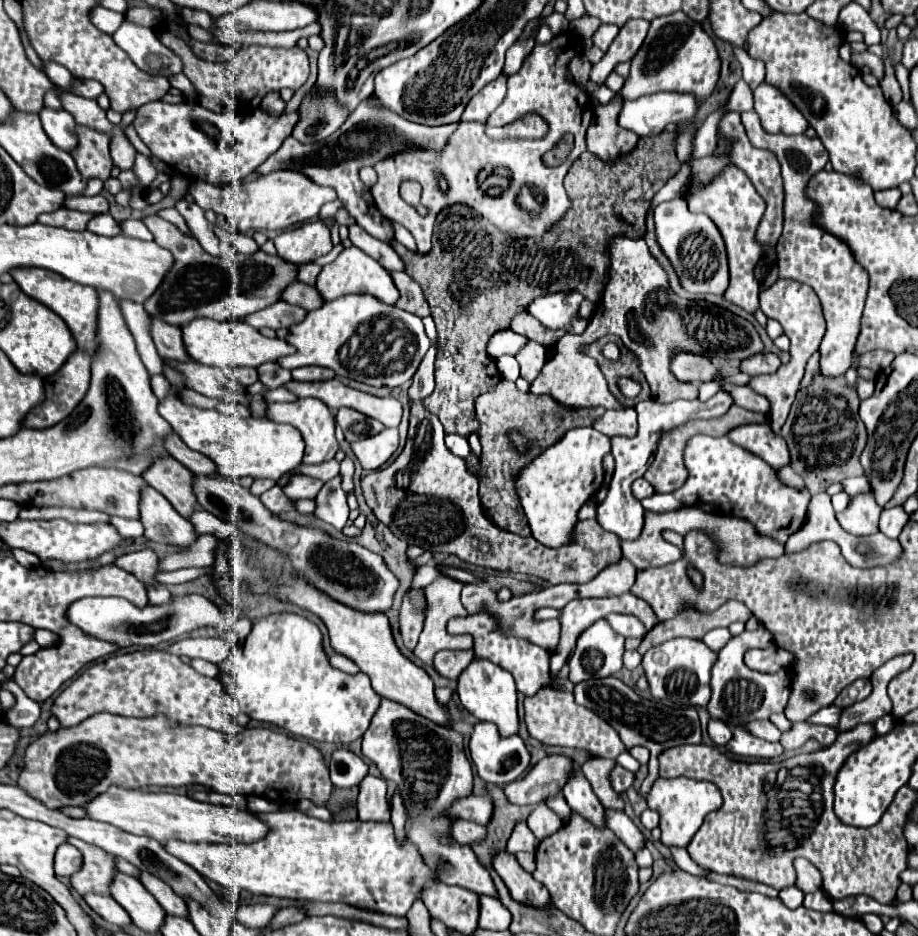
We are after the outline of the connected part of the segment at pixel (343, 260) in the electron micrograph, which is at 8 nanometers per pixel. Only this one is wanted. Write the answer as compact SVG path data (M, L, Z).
M356 246L344 248L334 262L326 264L318 276L316 286L324 300L334 300L344 294L374 294L376 298L380 298L386 304L396 304L396 300L400 298L400 292L398 292L390 272L384 270L378 260L374 260L372 256L368 256L366 252L362 252Z

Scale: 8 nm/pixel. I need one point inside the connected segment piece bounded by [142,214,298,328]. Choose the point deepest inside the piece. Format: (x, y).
(199, 285)

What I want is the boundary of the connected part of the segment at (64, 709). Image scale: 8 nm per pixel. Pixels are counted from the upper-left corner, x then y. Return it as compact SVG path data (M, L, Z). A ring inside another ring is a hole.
M154 648L116 654L104 662L90 666L66 690L62 690L52 706L52 714L58 716L62 726L74 726L98 712L138 718L170 714L170 718L176 722L198 724L220 730L224 734L240 734L244 730L242 726L234 724L238 702L230 698L220 680L206 678L198 674L190 664L184 664L178 656Z

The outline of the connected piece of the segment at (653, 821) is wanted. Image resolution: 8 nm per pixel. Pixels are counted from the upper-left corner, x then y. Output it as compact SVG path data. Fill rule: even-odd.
M646 808L642 814L640 814L640 822L648 828L648 830L652 830L654 826L658 826L658 822L660 822L660 818L658 818L658 812L656 810L650 810L650 808Z

